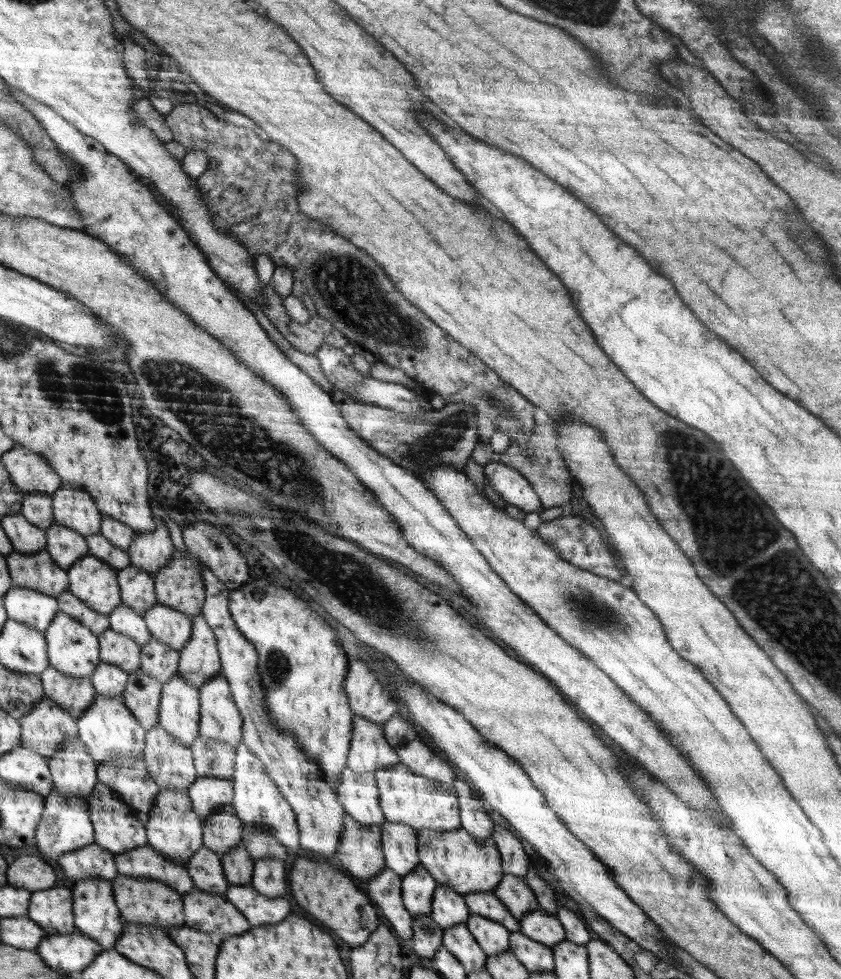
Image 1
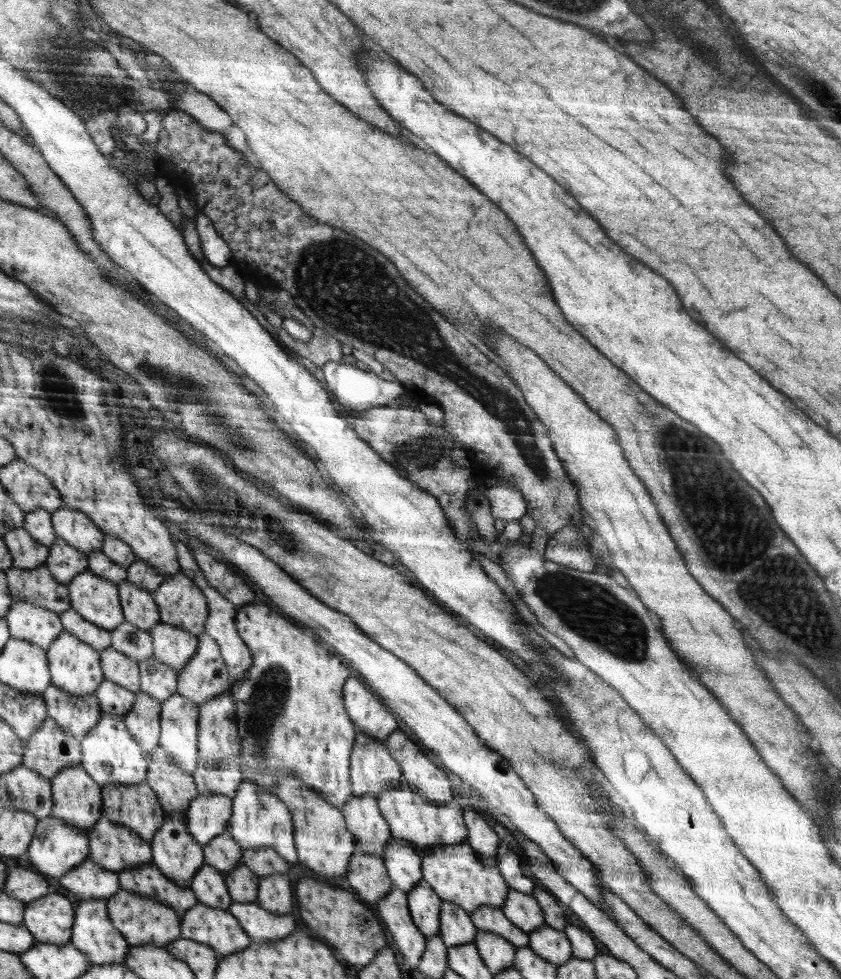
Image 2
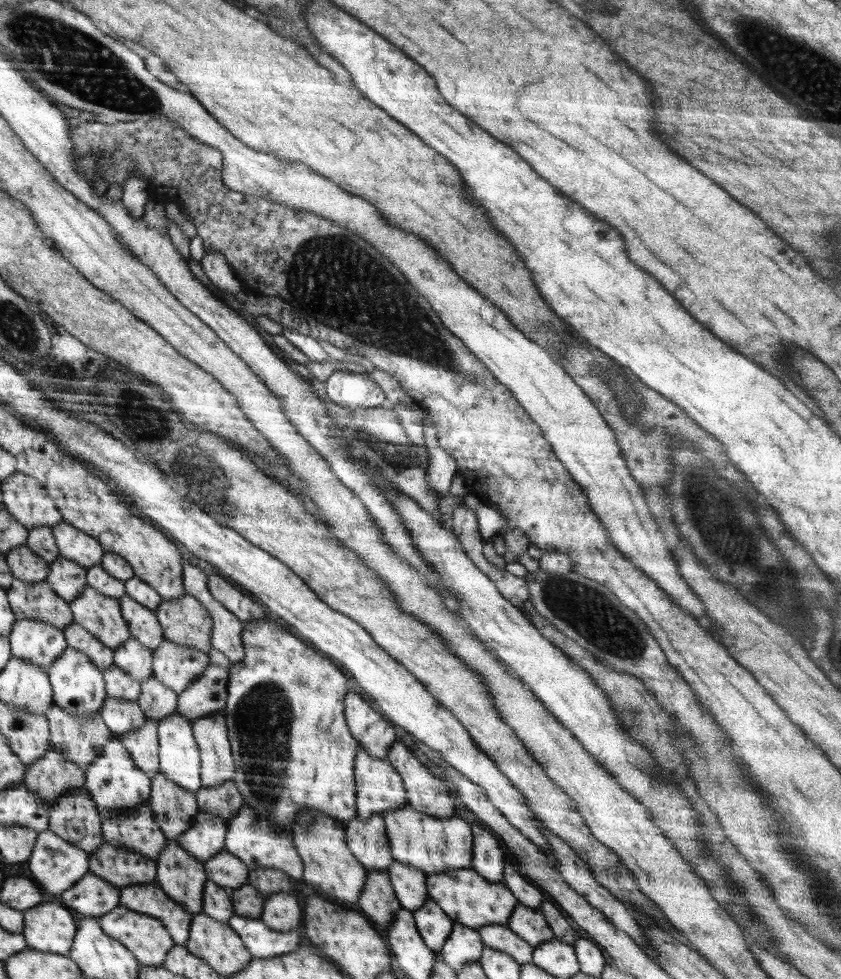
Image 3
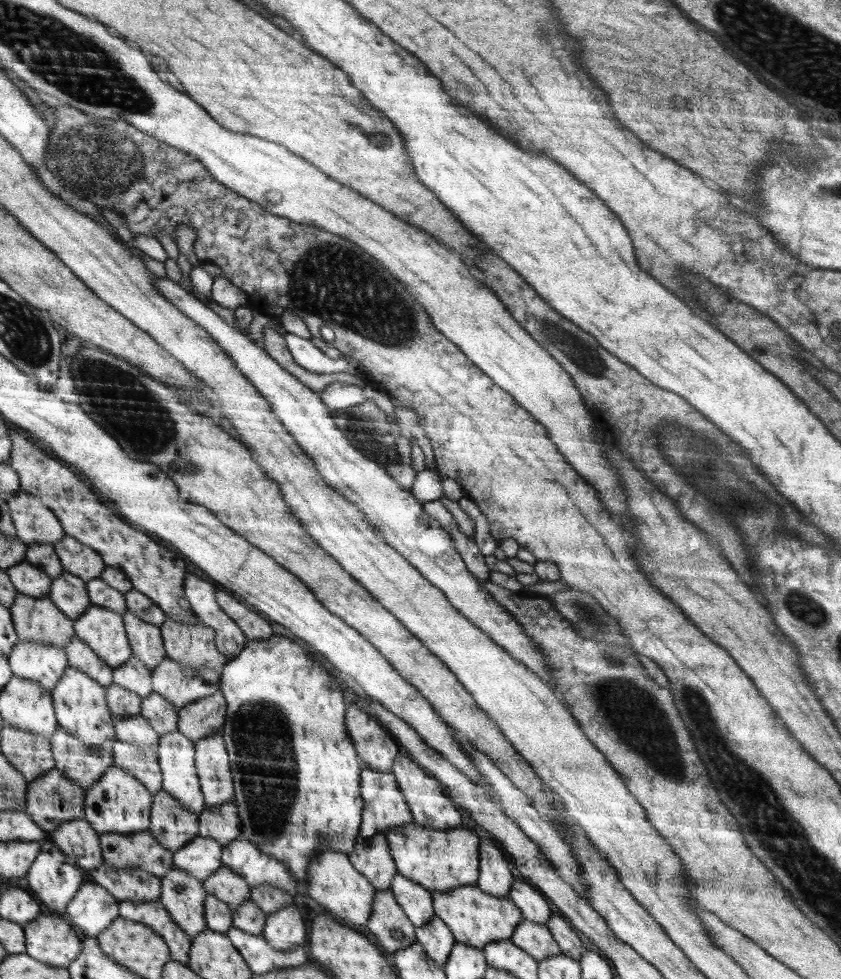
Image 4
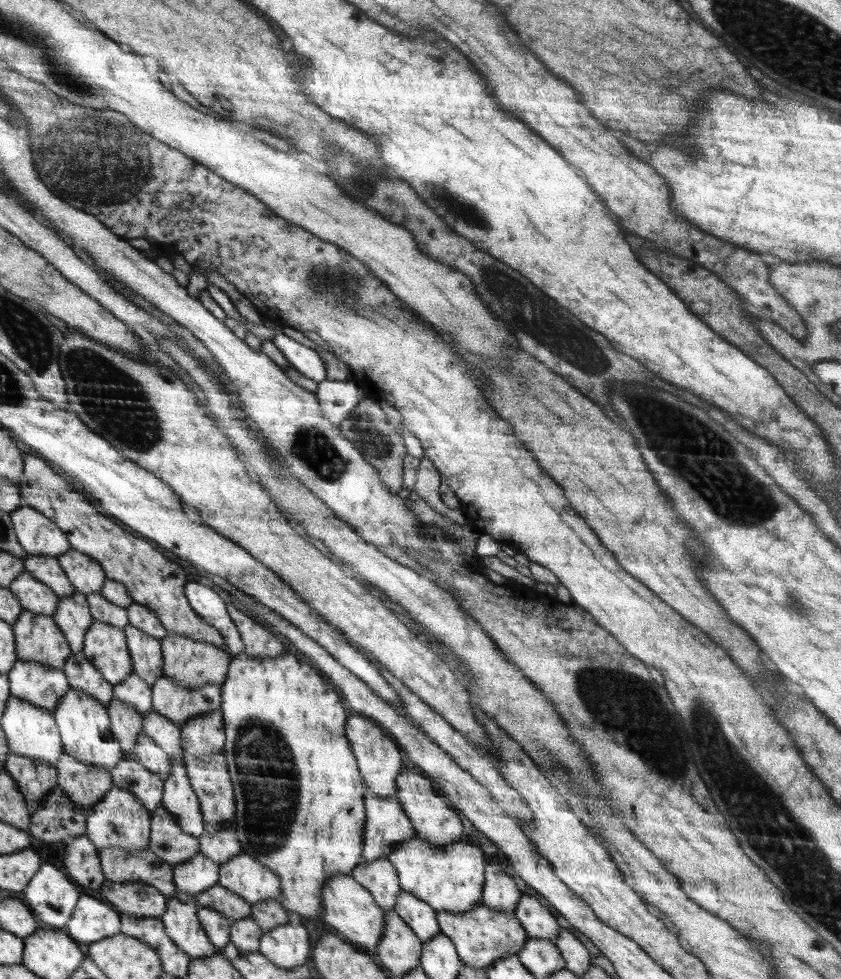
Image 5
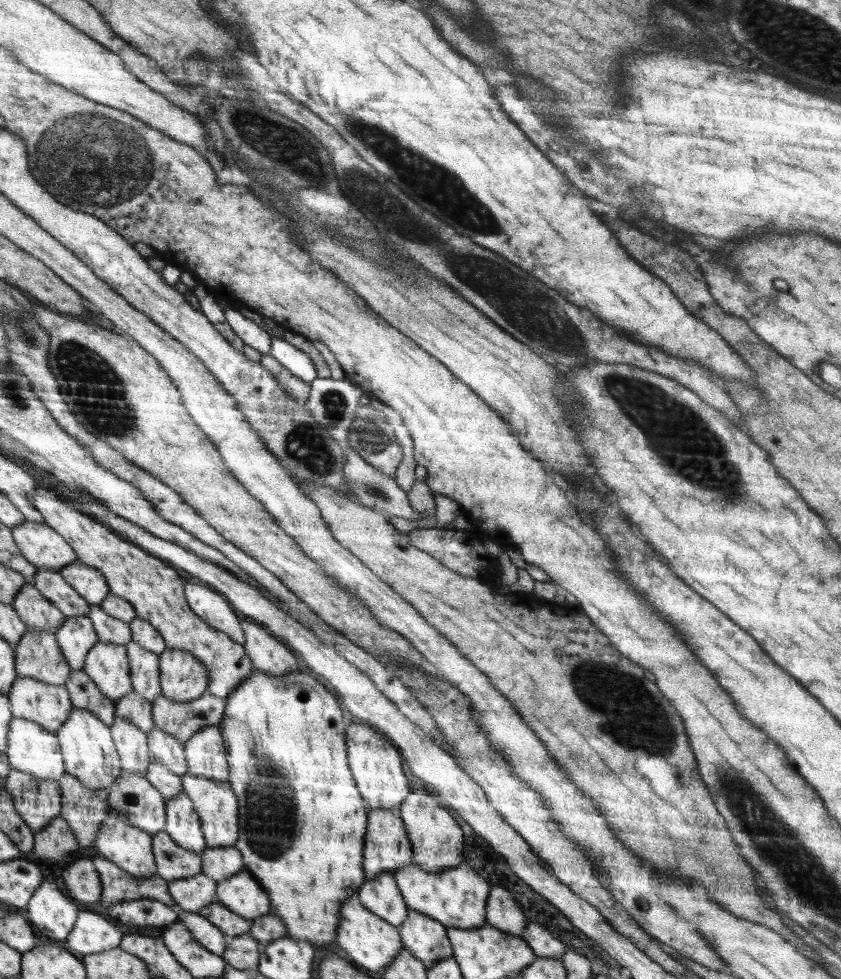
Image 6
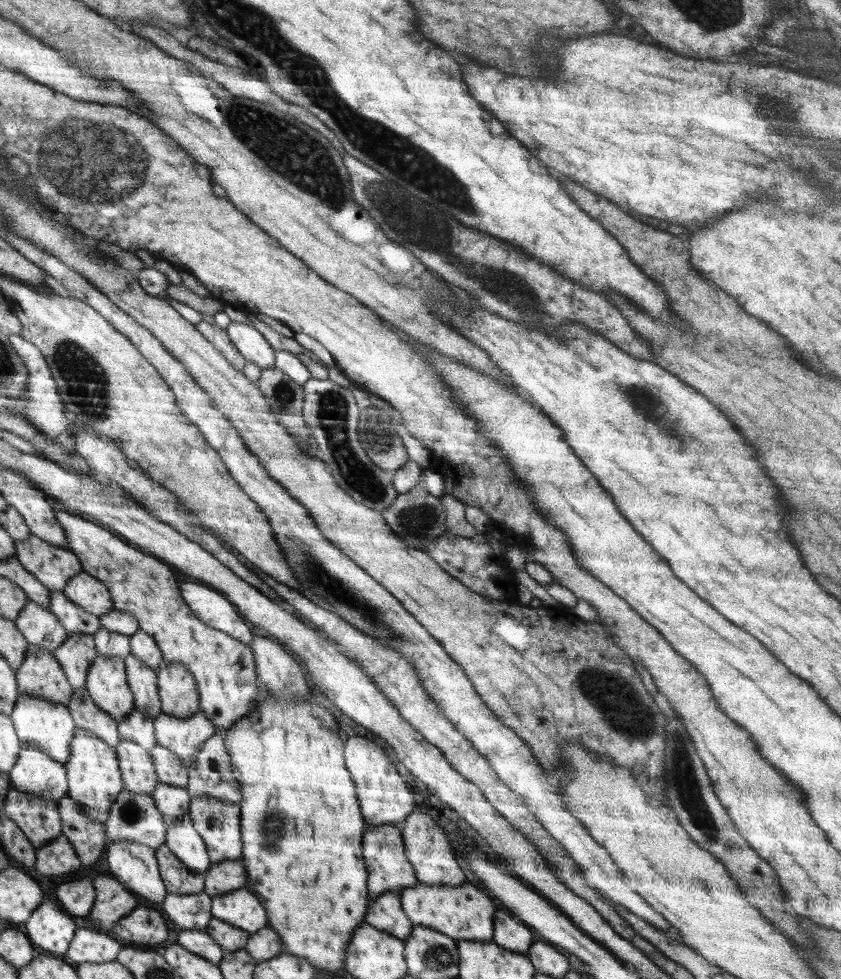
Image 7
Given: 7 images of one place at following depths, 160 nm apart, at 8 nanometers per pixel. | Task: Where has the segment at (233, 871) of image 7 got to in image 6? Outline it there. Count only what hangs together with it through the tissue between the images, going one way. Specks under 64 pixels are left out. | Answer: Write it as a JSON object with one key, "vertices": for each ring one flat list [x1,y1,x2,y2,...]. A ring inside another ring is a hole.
{"vertices":[[235,846,207,847,202,851,203,873,212,880,223,881,244,869,243,856]]}

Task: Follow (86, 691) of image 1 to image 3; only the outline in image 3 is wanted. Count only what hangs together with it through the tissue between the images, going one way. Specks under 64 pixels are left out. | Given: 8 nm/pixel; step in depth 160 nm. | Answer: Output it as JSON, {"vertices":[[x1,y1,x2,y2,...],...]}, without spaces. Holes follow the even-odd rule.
{"vertices":[[53,704,48,707,45,716,50,722,54,750,70,757,84,772,113,735,100,713,84,720]]}

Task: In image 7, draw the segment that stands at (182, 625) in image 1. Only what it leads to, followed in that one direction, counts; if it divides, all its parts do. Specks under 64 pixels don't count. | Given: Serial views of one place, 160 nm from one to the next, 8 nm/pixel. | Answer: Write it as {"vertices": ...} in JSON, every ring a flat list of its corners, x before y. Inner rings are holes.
{"vertices":[[202,708,189,717,160,713,153,725,157,742,173,752,187,770,195,763,194,758,204,742,218,732]]}

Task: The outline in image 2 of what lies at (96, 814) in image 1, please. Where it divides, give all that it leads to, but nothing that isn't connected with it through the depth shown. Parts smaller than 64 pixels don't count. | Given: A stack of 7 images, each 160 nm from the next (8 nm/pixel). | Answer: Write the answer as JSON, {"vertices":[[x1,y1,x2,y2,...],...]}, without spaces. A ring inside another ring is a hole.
{"vertices":[[103,814,99,816,90,835,92,861,112,872,143,867,154,859,150,842]]}

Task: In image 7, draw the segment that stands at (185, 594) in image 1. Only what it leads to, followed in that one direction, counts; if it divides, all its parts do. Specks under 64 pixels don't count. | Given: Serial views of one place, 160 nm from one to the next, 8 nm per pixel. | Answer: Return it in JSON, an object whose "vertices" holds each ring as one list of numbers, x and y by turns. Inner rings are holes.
{"vertices":[[162,664,159,668,159,687,164,713,189,717,202,708,195,677,182,664]]}

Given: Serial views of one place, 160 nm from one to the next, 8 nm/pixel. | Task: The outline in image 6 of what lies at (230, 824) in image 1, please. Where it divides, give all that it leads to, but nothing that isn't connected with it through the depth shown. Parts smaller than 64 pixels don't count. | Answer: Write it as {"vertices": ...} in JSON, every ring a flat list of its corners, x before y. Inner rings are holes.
{"vertices":[[218,900,204,905,204,908,201,908,199,913,212,922,216,928,220,929,227,939,239,934,248,933,253,923,251,918,243,917,238,913,228,910]]}

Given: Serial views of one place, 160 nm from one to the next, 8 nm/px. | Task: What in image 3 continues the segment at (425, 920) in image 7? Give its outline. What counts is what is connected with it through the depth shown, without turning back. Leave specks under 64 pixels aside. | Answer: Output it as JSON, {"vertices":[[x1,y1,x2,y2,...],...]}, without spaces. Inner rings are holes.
{"vertices":[[406,804,402,808,386,811,382,817,394,861,414,865,414,868,422,869,426,876,468,868,472,864,471,825,458,815,433,817]]}

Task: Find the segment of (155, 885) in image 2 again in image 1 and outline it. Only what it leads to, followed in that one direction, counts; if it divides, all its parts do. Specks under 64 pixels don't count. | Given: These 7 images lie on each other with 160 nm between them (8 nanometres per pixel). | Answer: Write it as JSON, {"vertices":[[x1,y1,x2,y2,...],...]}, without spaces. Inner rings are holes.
{"vertices":[[149,844,131,848,130,851,122,852,114,857,120,874,164,881,181,896,195,888,188,864,161,855]]}

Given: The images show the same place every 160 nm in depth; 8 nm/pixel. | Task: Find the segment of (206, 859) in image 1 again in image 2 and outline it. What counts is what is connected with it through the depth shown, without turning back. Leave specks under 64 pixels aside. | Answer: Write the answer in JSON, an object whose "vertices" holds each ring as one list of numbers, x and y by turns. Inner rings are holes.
{"vertices":[[206,862,194,874,189,887,195,892,200,903,212,908,227,910,233,901,221,872]]}

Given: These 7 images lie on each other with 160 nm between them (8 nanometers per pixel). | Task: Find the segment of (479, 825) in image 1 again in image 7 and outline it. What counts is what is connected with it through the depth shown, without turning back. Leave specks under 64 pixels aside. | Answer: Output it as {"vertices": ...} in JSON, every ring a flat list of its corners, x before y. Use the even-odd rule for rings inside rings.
{"vertices":[[503,906,499,911,496,911,495,914,495,934,491,938,492,941,495,941,497,945,504,947,512,952,528,954,529,946,534,942,532,937,532,929,530,929,526,924,523,924,520,920,517,920,516,917,507,911]]}

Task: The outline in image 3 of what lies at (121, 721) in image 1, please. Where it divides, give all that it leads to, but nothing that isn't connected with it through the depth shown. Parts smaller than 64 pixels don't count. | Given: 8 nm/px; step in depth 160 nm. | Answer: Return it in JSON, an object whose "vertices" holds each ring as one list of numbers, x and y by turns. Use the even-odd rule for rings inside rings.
{"vertices":[[113,733,103,746,102,752,86,770,85,787,99,809,100,818,122,816,130,809,149,804,151,799,151,778,132,760,121,741,121,735]]}

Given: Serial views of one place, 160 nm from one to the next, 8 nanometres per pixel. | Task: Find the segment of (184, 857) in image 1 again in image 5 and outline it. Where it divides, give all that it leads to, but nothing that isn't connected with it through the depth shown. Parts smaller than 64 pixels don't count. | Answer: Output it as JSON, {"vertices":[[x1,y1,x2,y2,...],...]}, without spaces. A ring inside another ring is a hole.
{"vertices":[[179,888,175,889,175,893,167,898,167,910,161,916,161,920,165,926,165,931,168,932,168,936,192,959,201,959,210,955,215,955,217,949,208,935,202,928,200,919,197,912,199,909,197,904,197,897,190,896,184,891,180,891]]}

